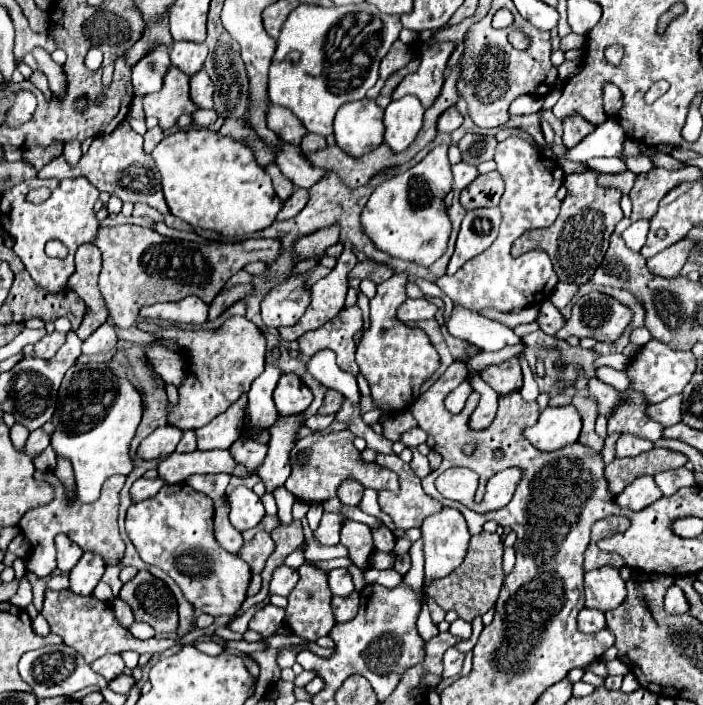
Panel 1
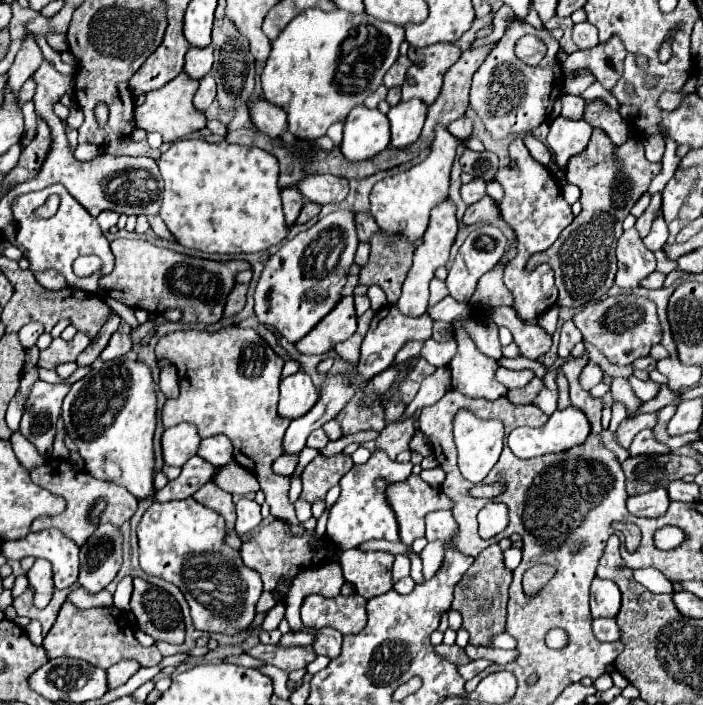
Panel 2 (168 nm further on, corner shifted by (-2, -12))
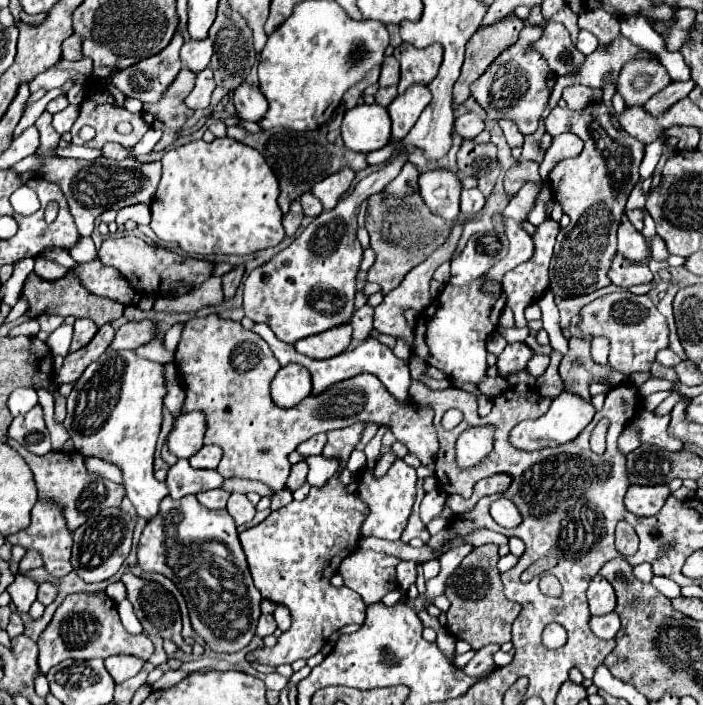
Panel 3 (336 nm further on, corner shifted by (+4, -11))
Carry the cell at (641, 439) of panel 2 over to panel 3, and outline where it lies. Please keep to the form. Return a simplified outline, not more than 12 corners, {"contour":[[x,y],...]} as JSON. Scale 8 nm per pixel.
{"contour":[[651,411],[633,417],[641,443],[679,451],[683,443],[669,437],[669,415]]}

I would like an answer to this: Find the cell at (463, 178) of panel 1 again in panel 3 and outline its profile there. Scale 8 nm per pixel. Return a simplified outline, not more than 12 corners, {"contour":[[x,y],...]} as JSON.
{"contour":[[477,187],[461,191],[461,213],[481,211],[485,195]]}

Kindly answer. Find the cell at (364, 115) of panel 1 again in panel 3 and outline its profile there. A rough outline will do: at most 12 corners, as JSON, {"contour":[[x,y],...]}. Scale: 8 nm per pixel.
{"contour":[[355,105],[343,117],[347,149],[371,153],[391,141],[381,105]]}

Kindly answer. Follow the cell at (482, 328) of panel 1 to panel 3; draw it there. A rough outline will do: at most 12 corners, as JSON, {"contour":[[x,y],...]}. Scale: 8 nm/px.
{"contour":[[497,327],[497,333],[511,341],[525,341],[529,329]]}

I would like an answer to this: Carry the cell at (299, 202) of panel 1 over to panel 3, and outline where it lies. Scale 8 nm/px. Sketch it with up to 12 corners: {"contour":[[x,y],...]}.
{"contour":[[311,193],[301,197],[303,215],[317,217],[323,205]]}

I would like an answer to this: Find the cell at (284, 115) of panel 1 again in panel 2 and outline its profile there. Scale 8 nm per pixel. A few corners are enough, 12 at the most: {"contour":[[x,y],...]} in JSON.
{"contour":[[267,100],[249,102],[251,122],[267,136],[287,130],[283,110]]}

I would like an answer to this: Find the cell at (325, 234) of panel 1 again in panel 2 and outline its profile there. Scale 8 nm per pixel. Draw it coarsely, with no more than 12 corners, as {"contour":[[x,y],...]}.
{"contour":[[351,210],[285,242],[255,316],[291,344],[343,298],[357,252]]}

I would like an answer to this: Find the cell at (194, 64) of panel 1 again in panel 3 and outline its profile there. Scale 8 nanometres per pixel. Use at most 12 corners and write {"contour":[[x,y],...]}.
{"contour":[[209,39],[187,41],[181,61],[193,73],[203,71],[213,55]]}

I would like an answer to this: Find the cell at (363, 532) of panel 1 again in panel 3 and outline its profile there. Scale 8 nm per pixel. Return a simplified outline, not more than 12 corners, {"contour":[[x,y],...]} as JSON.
{"contour":[[353,551],[339,573],[367,605],[397,589],[399,559]]}

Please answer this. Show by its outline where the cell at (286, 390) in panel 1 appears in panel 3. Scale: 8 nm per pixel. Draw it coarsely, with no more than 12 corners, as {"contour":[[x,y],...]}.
{"contour":[[285,365],[271,381],[279,407],[295,407],[311,395],[311,375]]}

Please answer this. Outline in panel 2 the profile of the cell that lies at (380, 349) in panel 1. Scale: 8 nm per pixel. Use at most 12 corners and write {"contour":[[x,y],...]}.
{"contour":[[445,200],[431,210],[423,244],[397,302],[407,316],[427,312],[429,282],[449,260],[459,222]]}

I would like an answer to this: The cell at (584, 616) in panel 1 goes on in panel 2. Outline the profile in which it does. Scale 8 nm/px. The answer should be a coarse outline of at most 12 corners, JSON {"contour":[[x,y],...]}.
{"contour":[[595,618],[593,634],[599,642],[621,638],[615,618]]}

